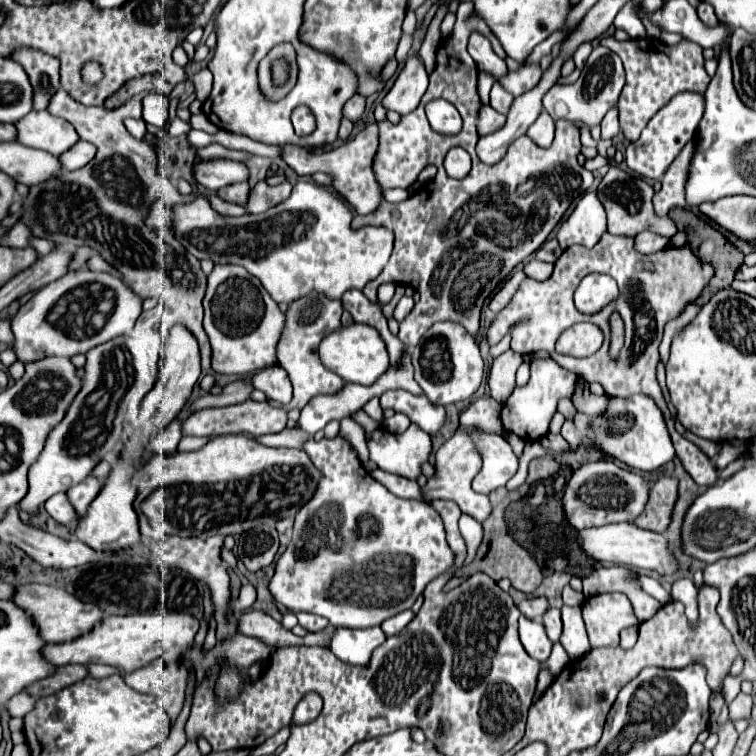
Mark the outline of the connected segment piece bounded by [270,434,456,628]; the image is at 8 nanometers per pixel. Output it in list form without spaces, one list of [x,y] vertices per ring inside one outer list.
[[[334,436],[334,438],[322,438],[320,442],[306,442],[304,444],[304,450],[306,454],[312,458],[314,466],[318,466],[324,474],[324,478],[320,480],[318,484],[318,490],[314,494],[314,498],[302,506],[302,510],[296,514],[296,522],[294,522],[294,532],[292,532],[292,540],[286,548],[286,552],[282,554],[284,558],[278,560],[276,564],[276,570],[274,570],[274,576],[270,580],[270,592],[272,596],[276,598],[276,602],[280,602],[282,606],[286,606],[288,610],[292,612],[310,612],[310,614],[318,614],[318,616],[324,616],[330,620],[332,626],[348,626],[348,628],[372,628],[372,626],[380,626],[386,618],[390,616],[396,616],[408,608],[412,608],[412,598],[416,602],[416,598],[424,592],[426,584],[432,582],[434,578],[438,578],[440,574],[448,572],[454,564],[454,552],[450,550],[448,542],[446,542],[446,532],[444,532],[444,526],[442,526],[442,518],[440,514],[426,502],[418,502],[418,500],[404,500],[404,498],[398,498],[394,496],[386,486],[382,486],[378,480],[374,480],[366,468],[362,466],[360,458],[358,458],[358,452],[356,448],[342,436]]]

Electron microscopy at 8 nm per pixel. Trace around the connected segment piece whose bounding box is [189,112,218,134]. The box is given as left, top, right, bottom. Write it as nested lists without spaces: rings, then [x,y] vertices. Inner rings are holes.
[[[204,112],[192,115],[189,122],[192,128],[202,130],[202,132],[206,132],[206,134],[216,134],[216,132],[218,132],[218,128],[210,122]]]

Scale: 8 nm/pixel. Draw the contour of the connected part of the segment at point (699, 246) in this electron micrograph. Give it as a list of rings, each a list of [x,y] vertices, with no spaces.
[[[672,208],[670,210],[670,214],[668,214],[674,222],[676,222],[676,226],[678,226],[678,230],[686,230],[688,232],[688,236],[690,236],[690,244],[692,244],[692,248],[694,248],[694,252],[702,258],[702,260],[706,260],[706,262],[710,262],[710,264],[714,264],[714,268],[716,268],[716,274],[714,274],[714,278],[710,280],[710,284],[704,288],[704,292],[702,292],[702,296],[698,298],[698,302],[702,302],[702,304],[706,304],[712,296],[714,296],[714,292],[718,292],[718,290],[724,290],[724,288],[728,288],[730,286],[730,282],[734,280],[734,276],[736,276],[736,270],[740,268],[740,264],[744,262],[744,254],[720,232],[720,230],[716,230],[716,228],[712,228],[710,226],[710,222],[706,222],[702,216],[698,216],[698,214],[694,214],[694,212],[690,212],[688,208]]]

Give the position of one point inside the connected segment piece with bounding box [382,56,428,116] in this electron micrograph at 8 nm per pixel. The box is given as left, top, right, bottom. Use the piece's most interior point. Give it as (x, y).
(404, 96)

